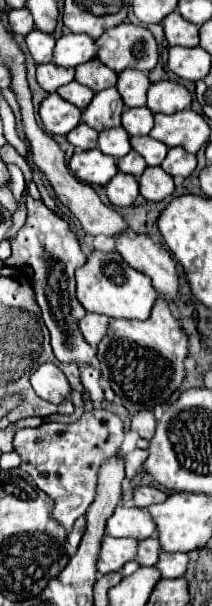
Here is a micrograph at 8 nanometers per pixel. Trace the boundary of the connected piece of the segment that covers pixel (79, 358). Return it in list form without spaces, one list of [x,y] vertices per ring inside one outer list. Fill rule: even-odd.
[[[27,195],[27,223],[19,229],[17,237],[25,237],[25,263],[33,267],[33,289],[37,303],[43,313],[43,321],[51,333],[51,347],[59,361],[63,363],[95,363],[95,349],[87,345],[81,331],[77,329],[79,319],[87,313],[75,297],[75,269],[85,263],[85,253],[81,251],[77,235],[69,229],[67,221],[59,219],[49,211],[43,201]]]

